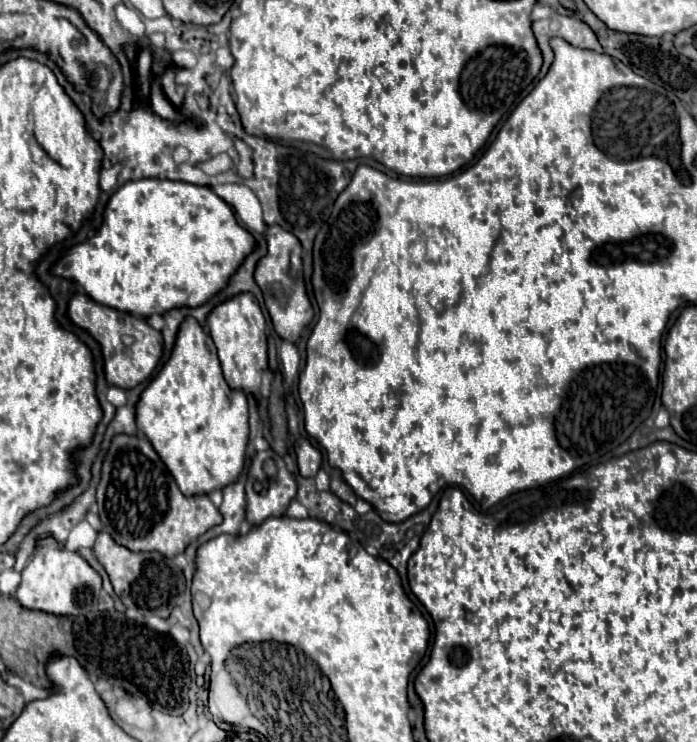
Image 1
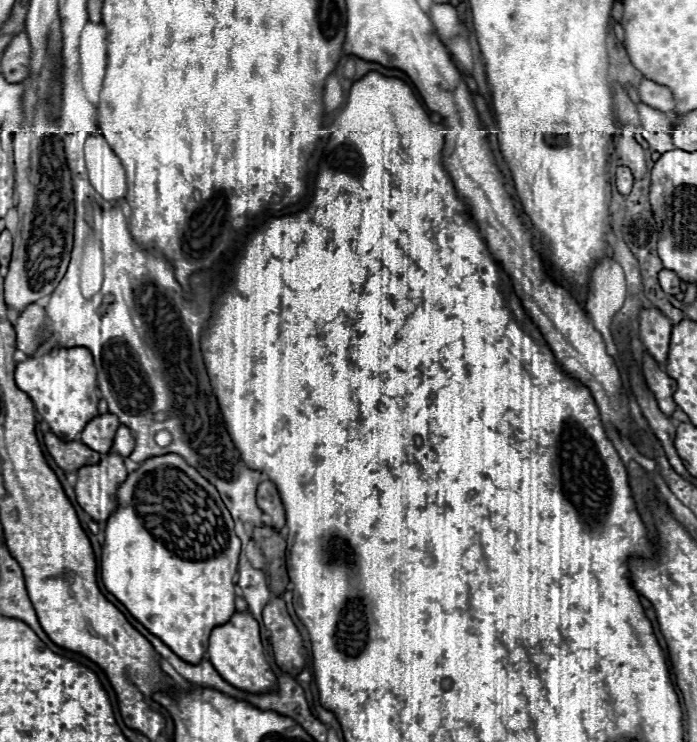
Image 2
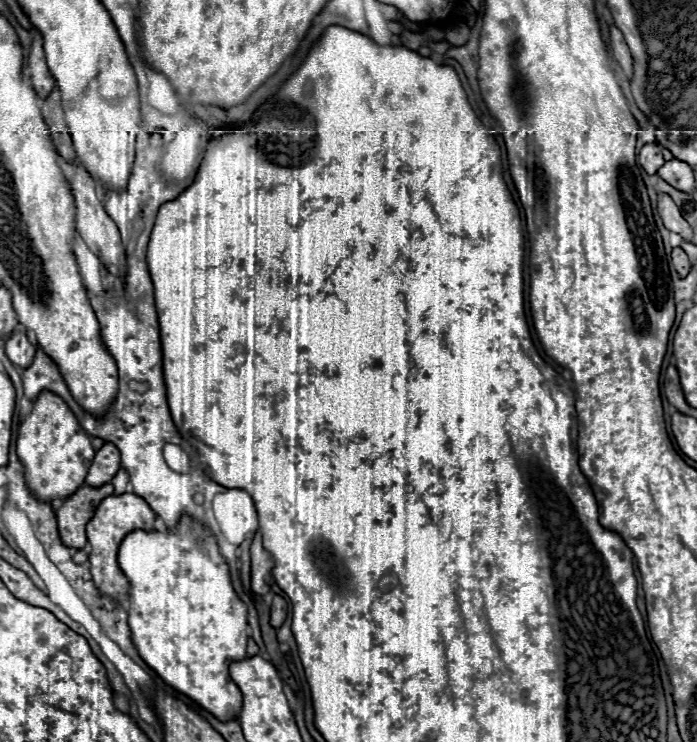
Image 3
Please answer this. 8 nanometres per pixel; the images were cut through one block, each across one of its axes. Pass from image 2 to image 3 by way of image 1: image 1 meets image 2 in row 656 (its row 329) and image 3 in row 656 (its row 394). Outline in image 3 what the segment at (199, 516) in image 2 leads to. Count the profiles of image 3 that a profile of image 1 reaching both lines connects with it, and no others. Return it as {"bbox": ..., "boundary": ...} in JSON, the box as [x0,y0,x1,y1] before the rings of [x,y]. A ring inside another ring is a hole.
{"bbox":[118,516,248,722],"boundary":[[[184,516],[178,522],[176,530],[168,530],[166,534],[158,530],[130,532],[130,536],[122,540],[118,564],[130,582],[128,624],[132,632],[132,642],[144,662],[168,686],[186,694],[220,722],[236,720],[242,712],[242,692],[230,680],[228,668],[232,662],[240,662],[246,658],[248,608],[232,588],[228,566],[220,556],[218,544],[210,530],[206,530],[196,520]]]}

